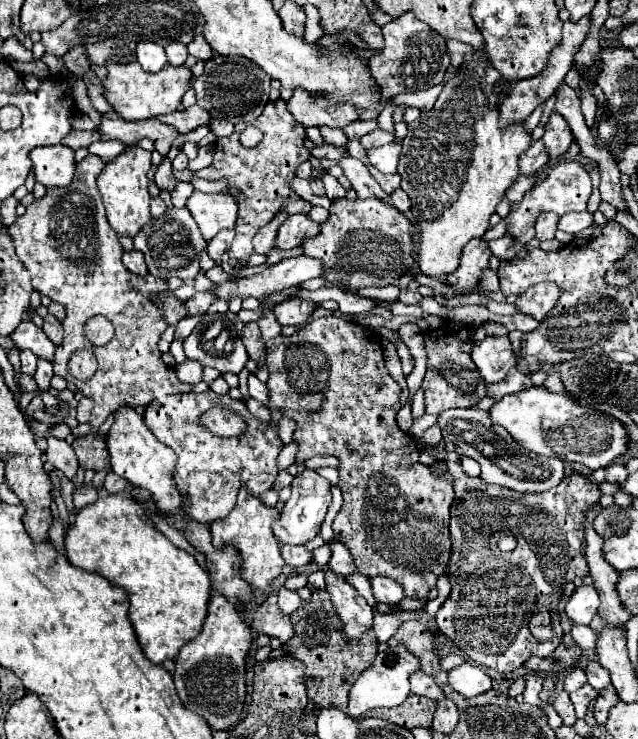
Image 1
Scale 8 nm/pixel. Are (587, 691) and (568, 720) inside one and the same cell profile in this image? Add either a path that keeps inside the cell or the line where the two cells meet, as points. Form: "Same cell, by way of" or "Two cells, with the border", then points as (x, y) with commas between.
Two cells, with the border (568, 694), (570, 700), (572, 701), (572, 704), (574, 704), (577, 719)

